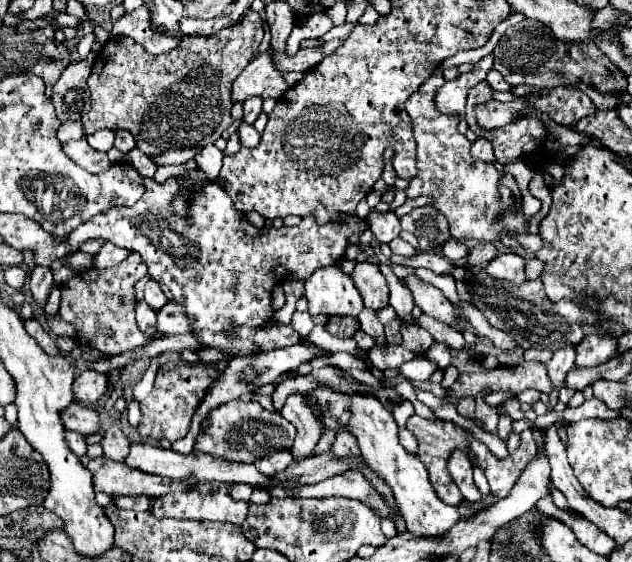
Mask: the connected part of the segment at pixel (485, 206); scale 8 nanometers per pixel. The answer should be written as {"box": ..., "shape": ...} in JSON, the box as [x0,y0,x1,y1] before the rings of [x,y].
{"box":[406,67,530,243],"shape":[[[438,67],[420,89],[408,99],[406,111],[414,123],[414,137],[418,143],[418,173],[410,179],[406,189],[408,199],[430,197],[432,205],[448,219],[450,235],[458,241],[494,243],[502,237],[516,237],[518,233],[530,233],[530,221],[522,213],[522,205],[516,205],[514,195],[506,209],[500,211],[502,203],[502,175],[492,163],[474,159],[470,153],[472,141],[458,131],[458,115],[444,115],[434,103],[436,89],[444,85],[442,69]]]}

